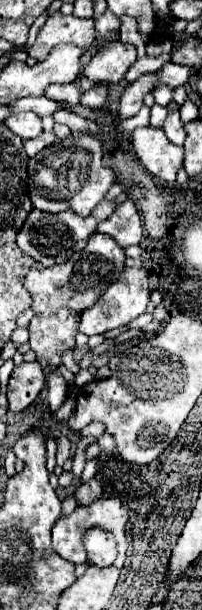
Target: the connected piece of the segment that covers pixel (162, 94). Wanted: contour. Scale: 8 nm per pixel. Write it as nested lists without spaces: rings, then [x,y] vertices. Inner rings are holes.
[[[161,86],[161,88],[155,88],[155,90],[153,90],[153,96],[155,96],[155,102],[157,102],[157,104],[167,106],[167,104],[173,100],[173,90],[167,88],[167,86]]]

